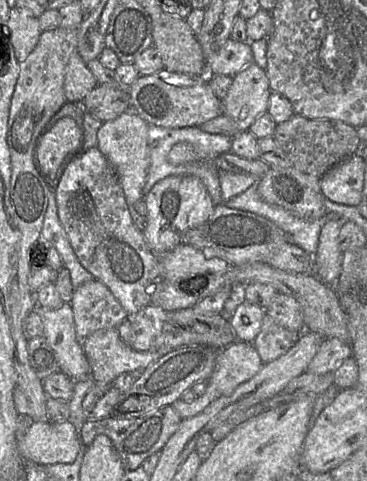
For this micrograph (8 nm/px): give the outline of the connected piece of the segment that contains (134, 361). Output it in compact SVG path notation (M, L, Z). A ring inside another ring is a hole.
M116 328L101 329L86 338L82 345L96 384L111 385L122 373L145 370L159 356L156 351L138 351L120 337Z

